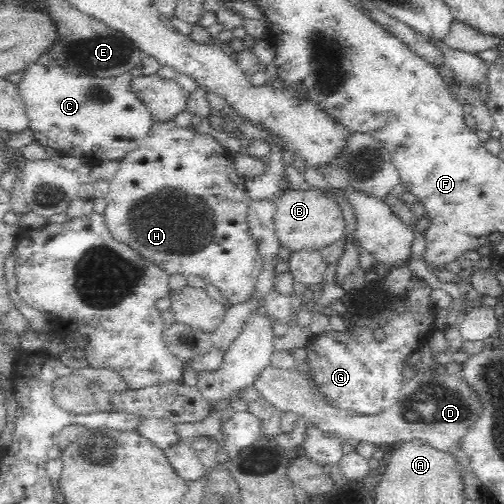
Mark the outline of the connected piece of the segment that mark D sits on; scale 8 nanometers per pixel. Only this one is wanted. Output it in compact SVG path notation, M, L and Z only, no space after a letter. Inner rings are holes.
M436 330L428 345L432 354L428 370L404 379L400 396L386 412L377 416L359 416L331 408L320 397L314 395L309 379L297 368L276 368L270 364L260 373L254 387L280 415L292 412L297 418L304 418L309 427L326 433L330 438L338 437L343 441L352 438L372 442L378 446L391 446L396 442L416 438L431 444L434 448L453 450L461 444L474 424L477 424L477 420L482 418L484 400L461 374L448 374L436 363L441 347L447 345L444 333ZM436 370L441 371L436 373Z

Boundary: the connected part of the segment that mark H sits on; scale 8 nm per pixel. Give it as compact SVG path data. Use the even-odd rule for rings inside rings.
M175 122L153 123L138 148L118 160L118 170L109 181L109 191L105 198L106 207L103 217L109 232L116 240L130 245L130 248L140 252L142 256L158 262L158 265L162 266L162 269L166 269L166 272L170 275L182 273L186 276L194 274L202 277L206 284L211 283L220 289L222 298L225 297L231 305L236 305L245 302L252 295L258 274L261 272L261 262L256 241L252 239L247 223L248 209L252 200L245 191L245 180L240 177L234 168L232 157L233 154L220 145L214 137L200 135L195 130L182 130L182 128L178 128Z

